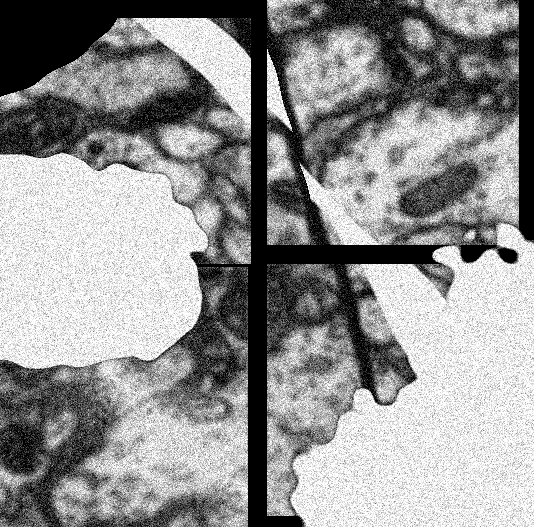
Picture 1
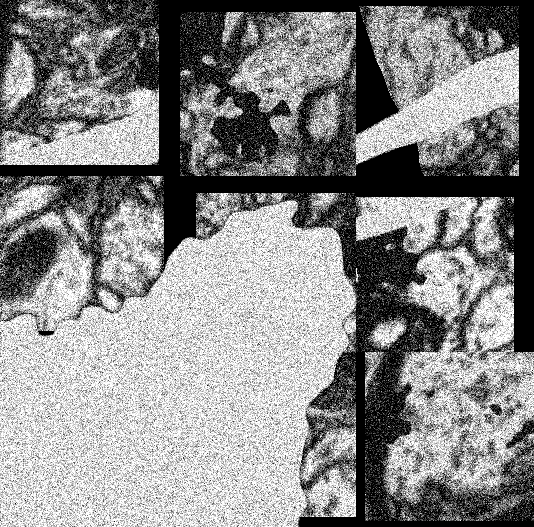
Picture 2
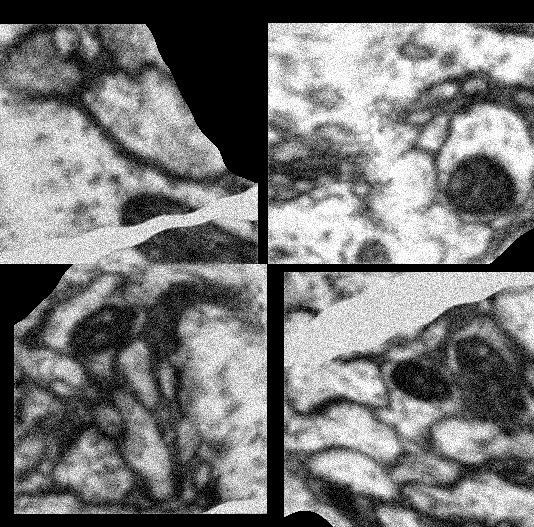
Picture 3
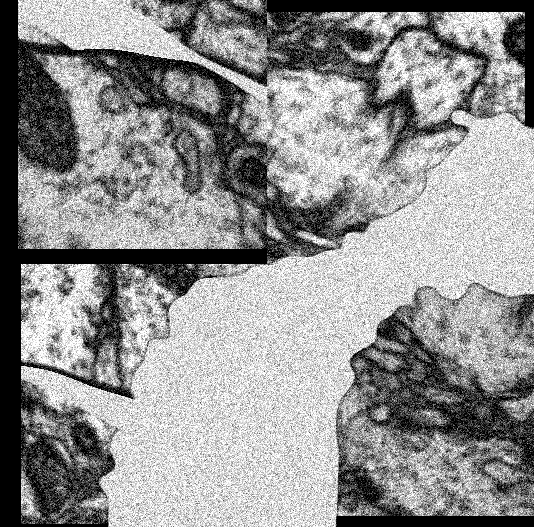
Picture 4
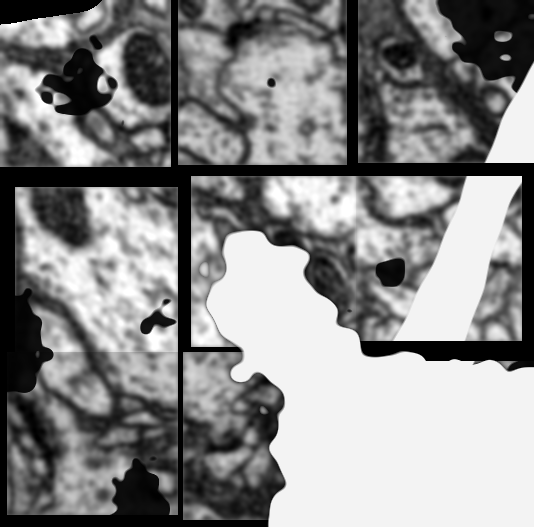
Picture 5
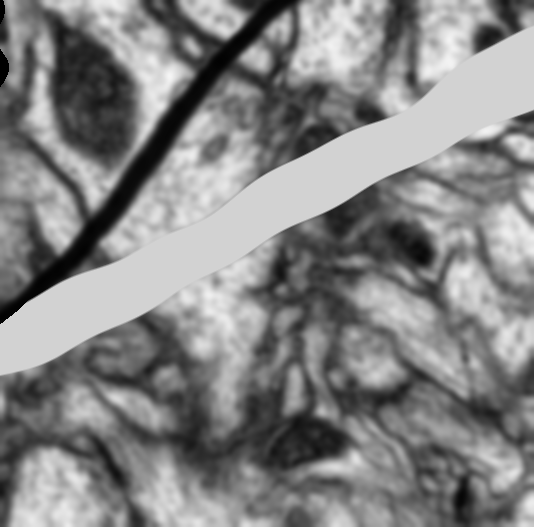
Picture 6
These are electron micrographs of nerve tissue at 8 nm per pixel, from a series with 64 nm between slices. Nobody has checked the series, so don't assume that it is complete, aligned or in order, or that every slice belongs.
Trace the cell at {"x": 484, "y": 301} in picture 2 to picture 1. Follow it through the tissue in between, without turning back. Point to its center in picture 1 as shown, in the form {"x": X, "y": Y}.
{"x": 184, "y": 141}

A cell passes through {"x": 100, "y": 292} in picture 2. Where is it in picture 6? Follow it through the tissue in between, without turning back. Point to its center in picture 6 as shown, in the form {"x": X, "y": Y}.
{"x": 434, "y": 461}

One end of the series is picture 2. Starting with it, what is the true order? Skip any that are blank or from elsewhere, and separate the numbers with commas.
2, 5, 4, 6, 3, 1

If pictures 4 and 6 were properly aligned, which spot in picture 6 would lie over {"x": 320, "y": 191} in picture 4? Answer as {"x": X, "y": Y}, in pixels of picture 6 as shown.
{"x": 381, "y": 380}

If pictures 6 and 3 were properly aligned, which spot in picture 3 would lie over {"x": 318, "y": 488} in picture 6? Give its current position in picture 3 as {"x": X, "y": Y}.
{"x": 61, "y": 295}

